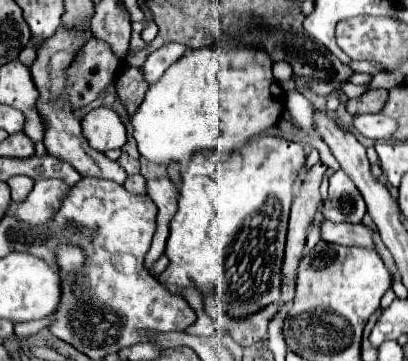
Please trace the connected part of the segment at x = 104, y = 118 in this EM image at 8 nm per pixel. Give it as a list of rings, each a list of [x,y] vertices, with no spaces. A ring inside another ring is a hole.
[[[95,108],[91,110],[83,122],[83,132],[89,144],[95,150],[107,152],[111,148],[123,148],[127,142],[127,130],[125,124],[121,122],[119,114],[111,108]]]

